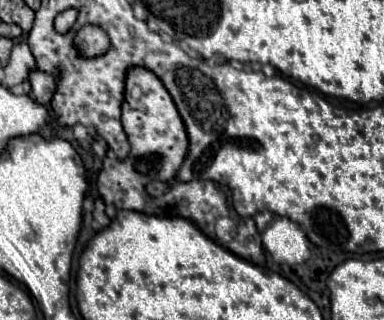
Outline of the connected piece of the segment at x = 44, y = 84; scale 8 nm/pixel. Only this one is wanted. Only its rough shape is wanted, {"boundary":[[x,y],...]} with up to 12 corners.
{"boundary":[[37,69],[29,83],[35,101],[49,105],[55,77]]}

